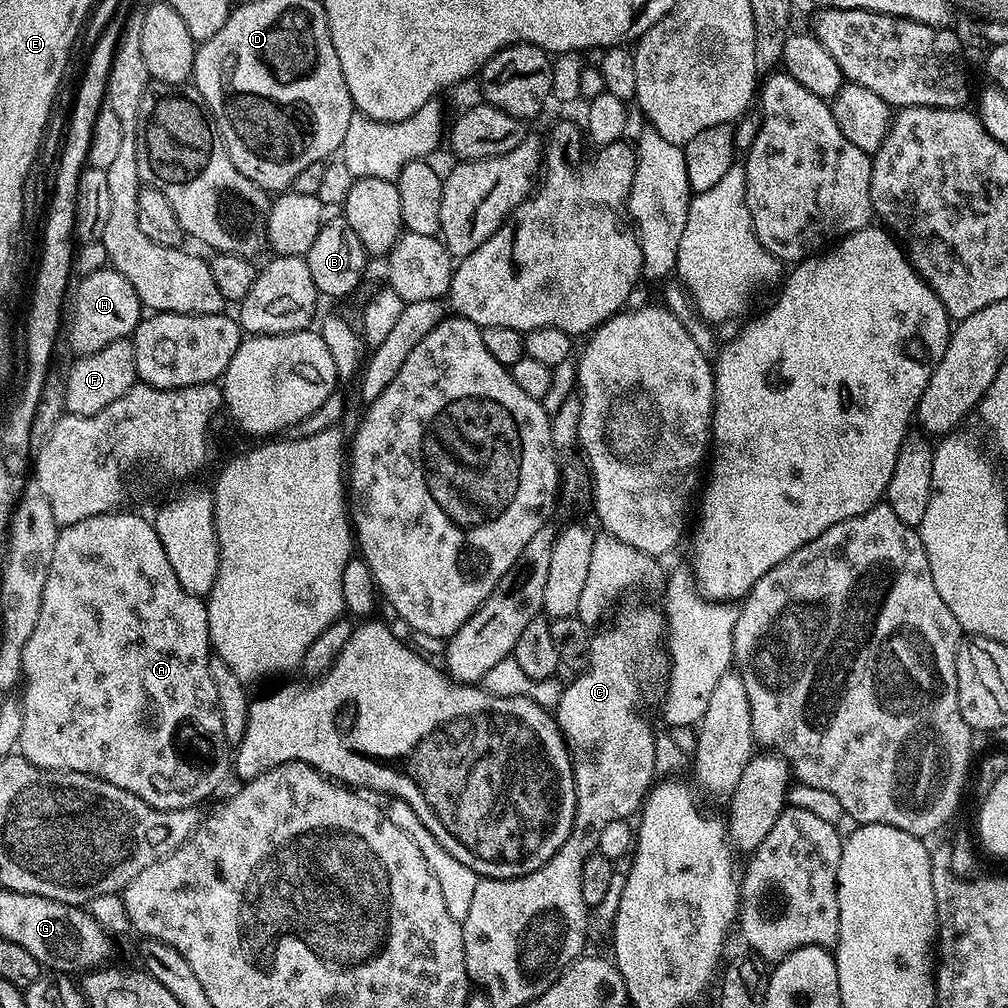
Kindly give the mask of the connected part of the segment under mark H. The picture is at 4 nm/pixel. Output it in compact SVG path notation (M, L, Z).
M110 266L97 267L79 279L80 285L76 293L75 288L71 293L70 311L66 316L66 334L75 355L94 354L94 350L102 350L102 346L110 346L110 342L129 339L142 319L142 305L138 294L134 294L134 286Z

